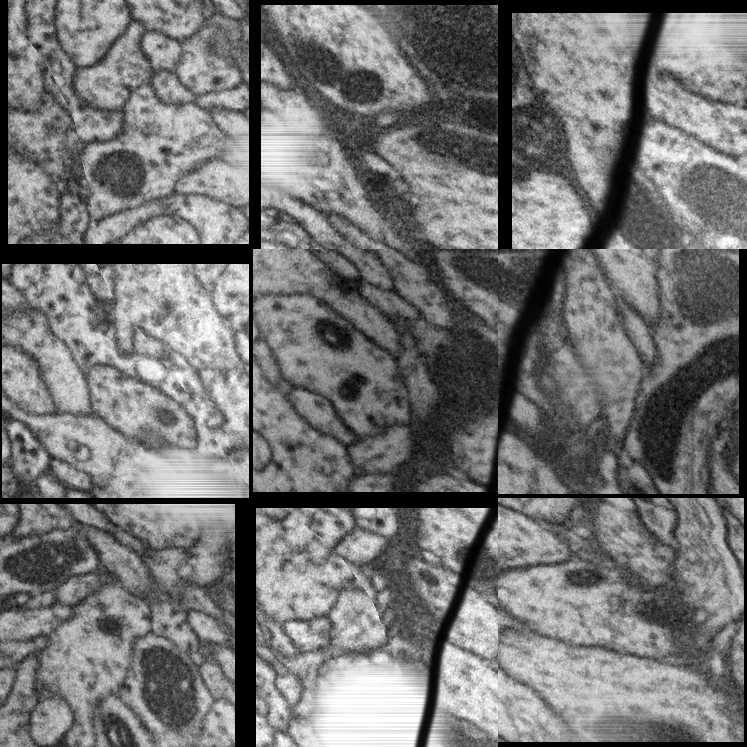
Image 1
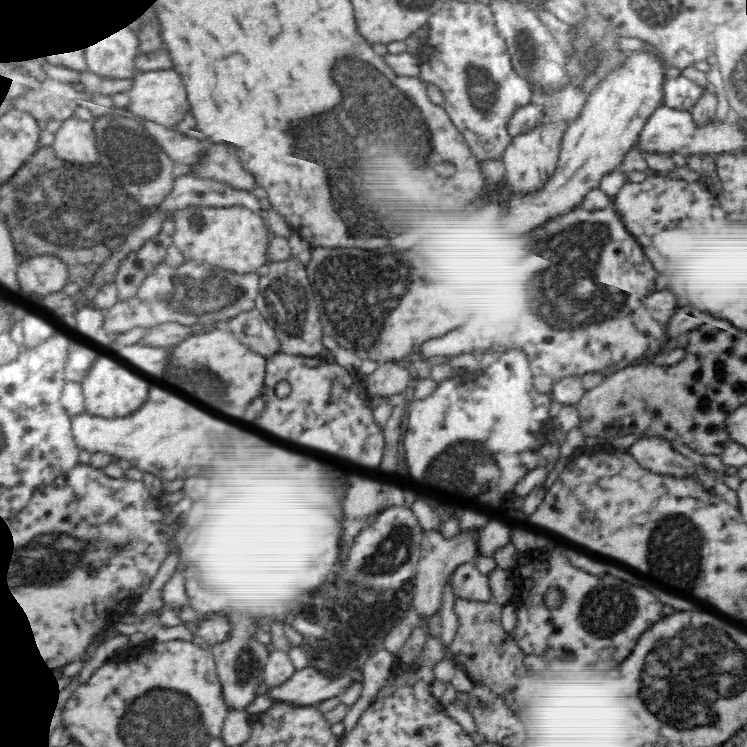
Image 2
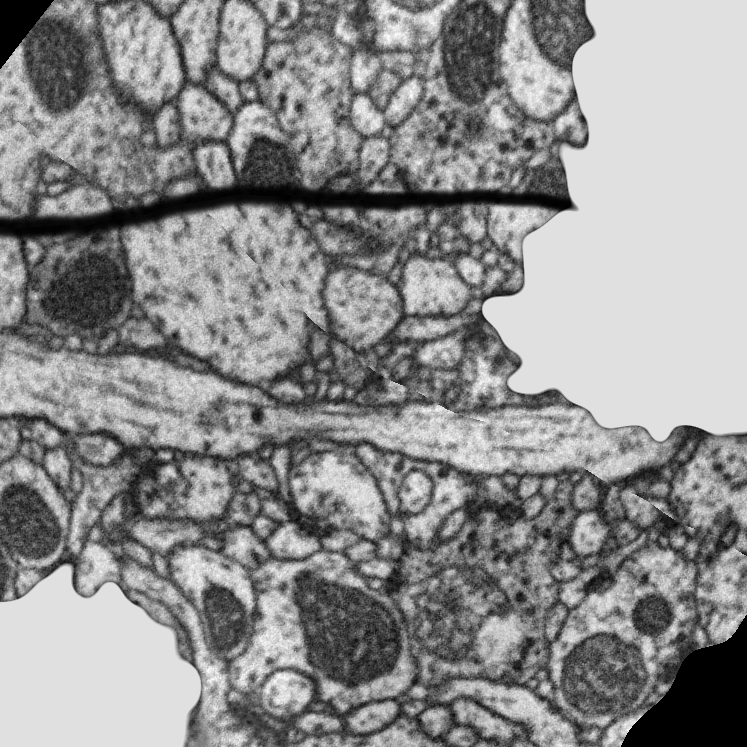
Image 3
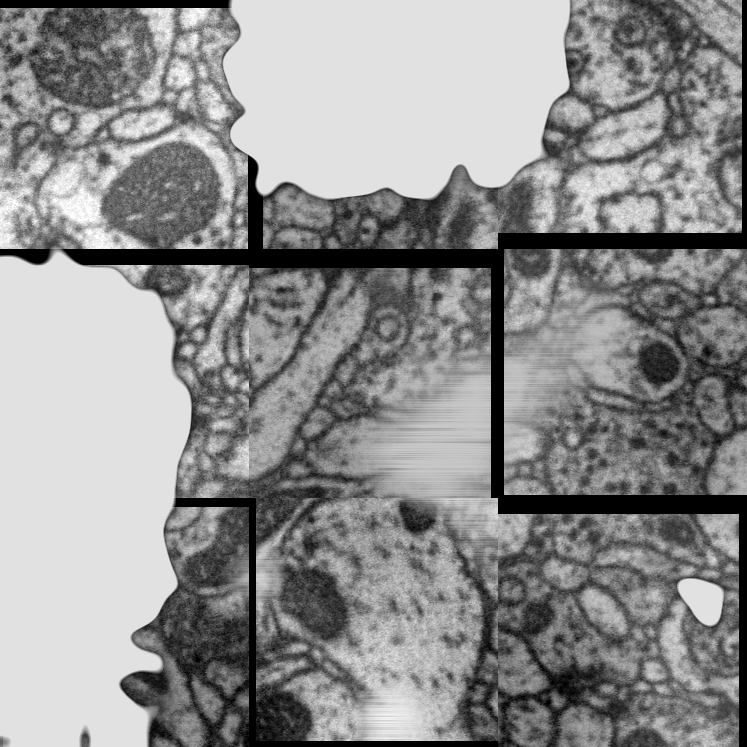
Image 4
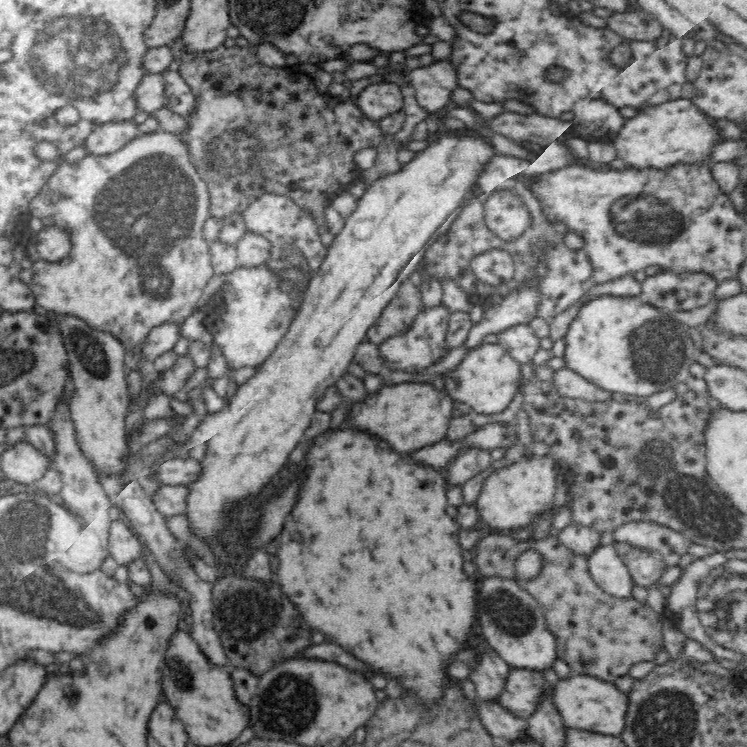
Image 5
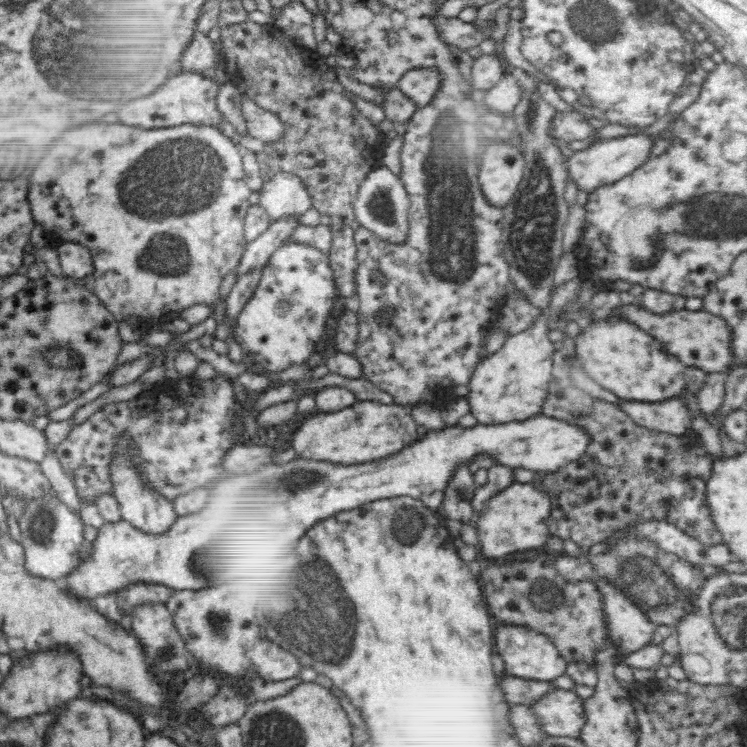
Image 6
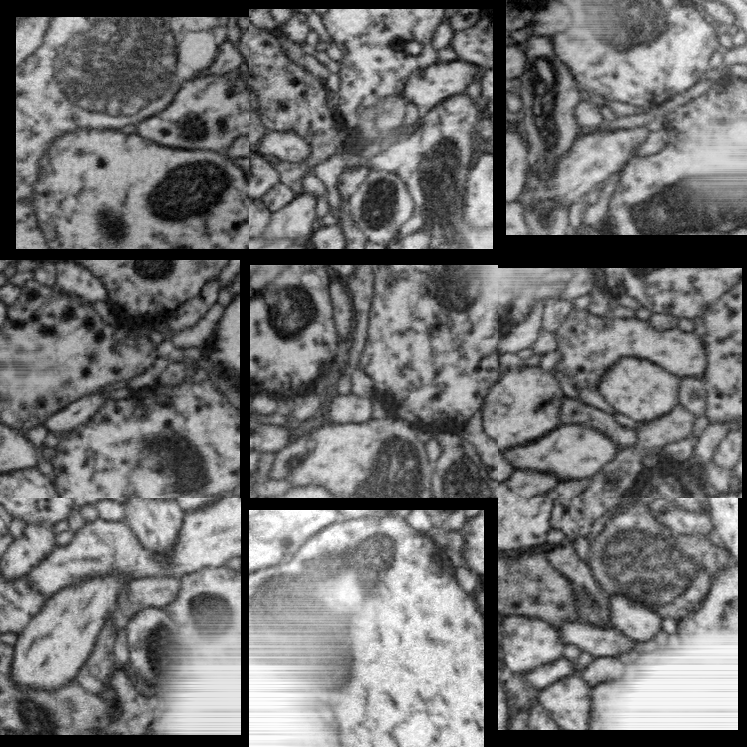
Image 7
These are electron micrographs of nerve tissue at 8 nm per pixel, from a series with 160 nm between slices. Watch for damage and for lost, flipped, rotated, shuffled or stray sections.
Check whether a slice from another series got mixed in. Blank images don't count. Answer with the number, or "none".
1

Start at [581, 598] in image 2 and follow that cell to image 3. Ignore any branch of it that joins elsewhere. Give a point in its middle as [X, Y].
[375, 715]

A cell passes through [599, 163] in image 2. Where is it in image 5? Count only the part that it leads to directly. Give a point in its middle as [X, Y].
[0, 705]

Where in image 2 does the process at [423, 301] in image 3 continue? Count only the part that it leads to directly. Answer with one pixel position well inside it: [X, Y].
[211, 379]

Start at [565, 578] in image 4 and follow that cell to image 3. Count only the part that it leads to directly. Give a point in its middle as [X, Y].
[374, 152]

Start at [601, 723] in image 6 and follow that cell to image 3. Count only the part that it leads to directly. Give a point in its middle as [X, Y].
[241, 45]

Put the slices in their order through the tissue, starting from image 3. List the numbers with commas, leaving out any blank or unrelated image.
3, 5, 4, 6, 7, 2

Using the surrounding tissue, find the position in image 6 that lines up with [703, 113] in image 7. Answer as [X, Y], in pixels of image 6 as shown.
[695, 128]

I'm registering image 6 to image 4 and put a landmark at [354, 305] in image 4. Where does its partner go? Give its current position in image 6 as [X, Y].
[361, 287]

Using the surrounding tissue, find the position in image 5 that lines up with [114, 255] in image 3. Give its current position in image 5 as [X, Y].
[299, 609]

